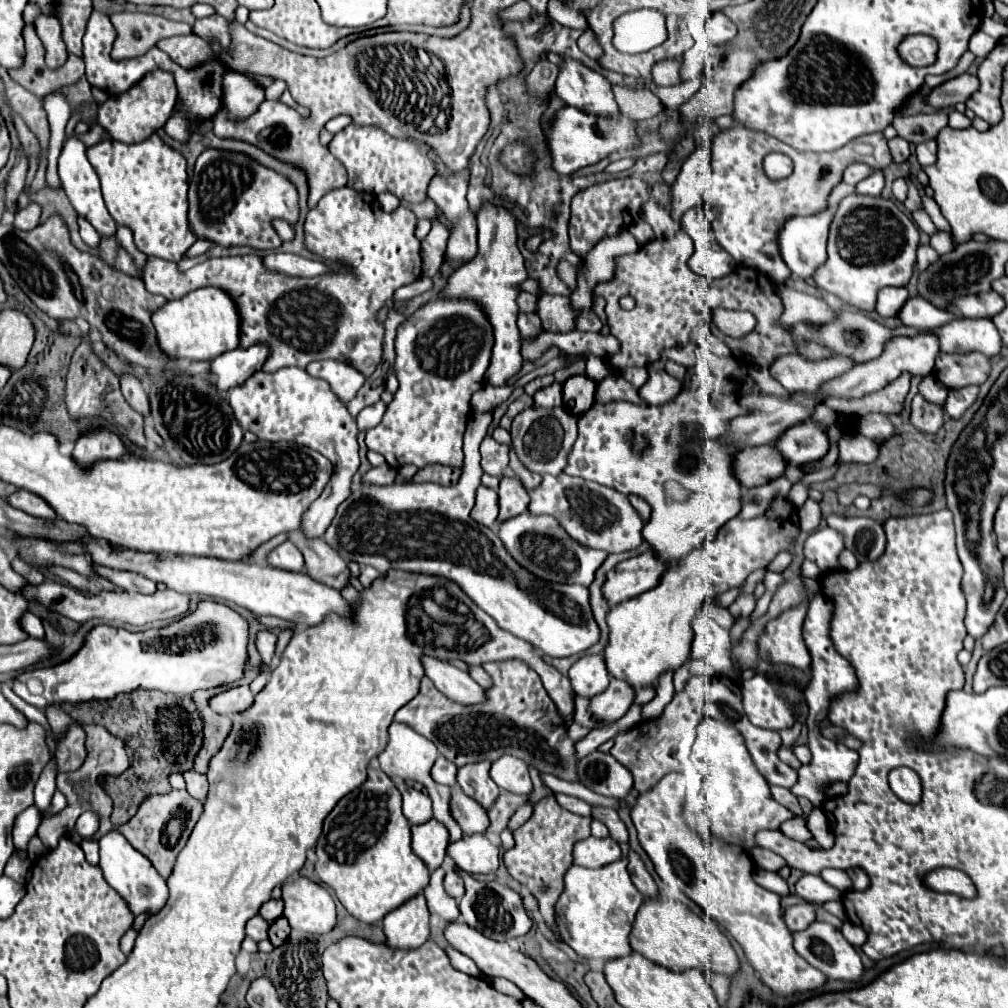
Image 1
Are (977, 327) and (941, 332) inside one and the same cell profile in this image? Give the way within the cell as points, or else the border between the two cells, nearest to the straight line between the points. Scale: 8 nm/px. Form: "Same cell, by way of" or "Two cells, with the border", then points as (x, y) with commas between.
Same cell, by way of (959, 328)

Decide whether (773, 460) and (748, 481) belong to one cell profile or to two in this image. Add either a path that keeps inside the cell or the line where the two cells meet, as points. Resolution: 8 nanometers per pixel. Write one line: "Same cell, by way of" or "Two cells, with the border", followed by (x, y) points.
Same cell, by way of (760, 472)

